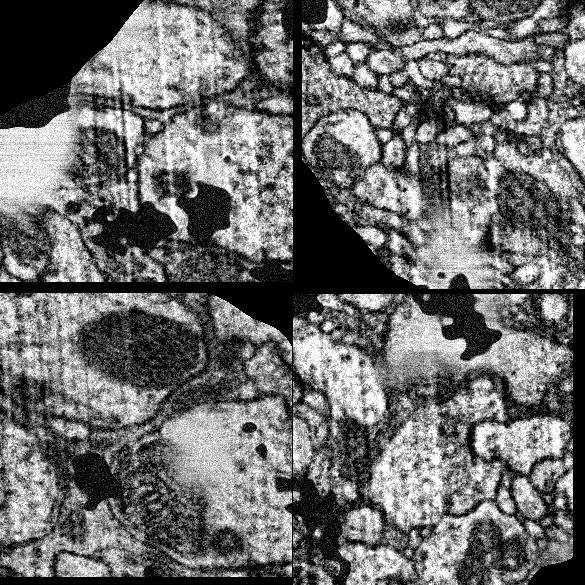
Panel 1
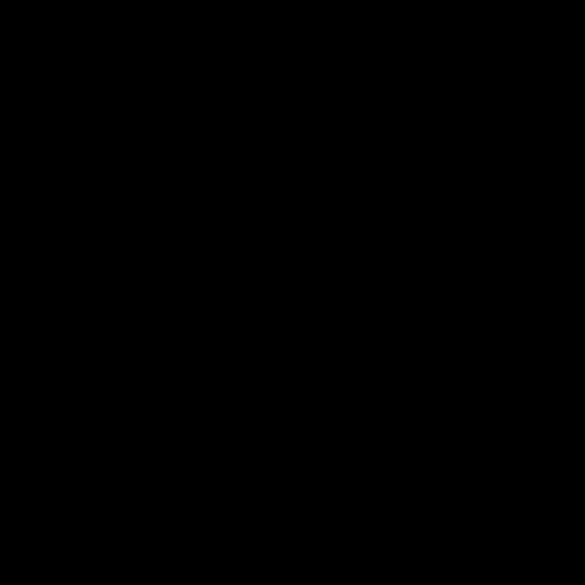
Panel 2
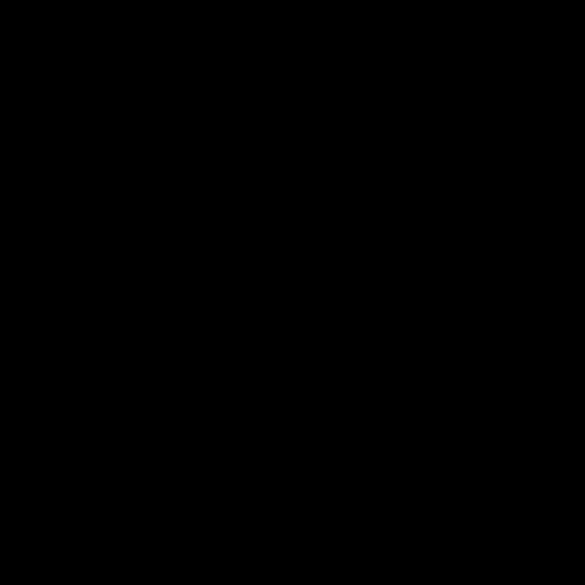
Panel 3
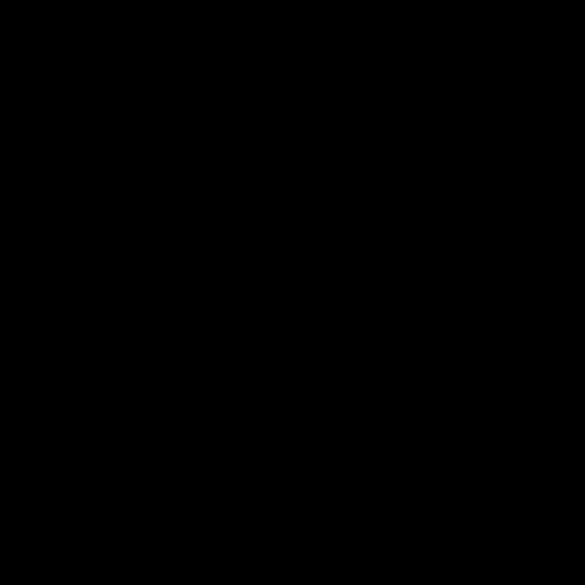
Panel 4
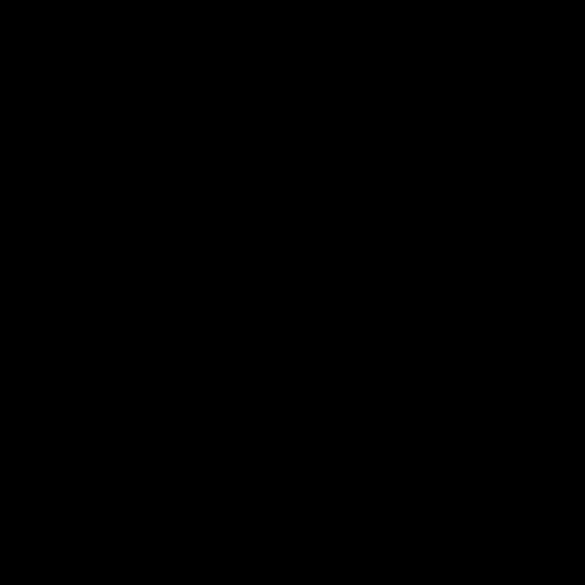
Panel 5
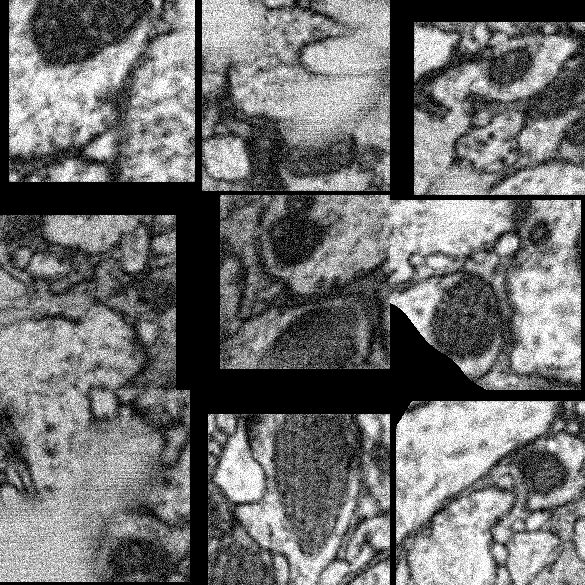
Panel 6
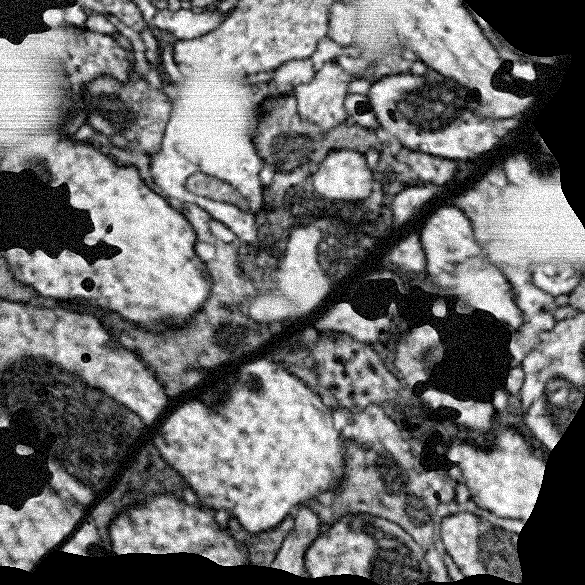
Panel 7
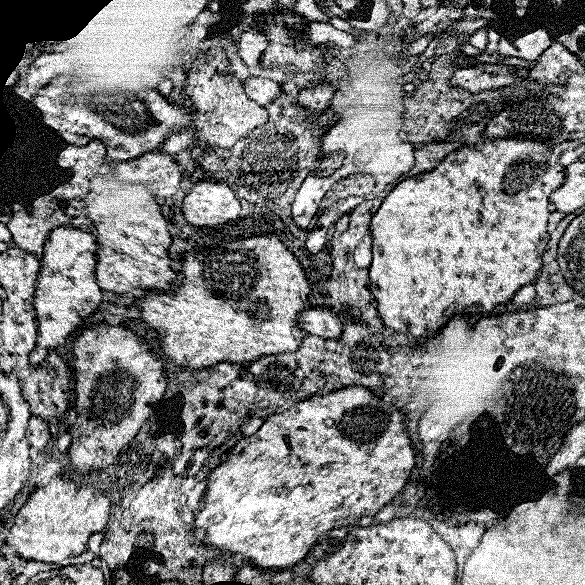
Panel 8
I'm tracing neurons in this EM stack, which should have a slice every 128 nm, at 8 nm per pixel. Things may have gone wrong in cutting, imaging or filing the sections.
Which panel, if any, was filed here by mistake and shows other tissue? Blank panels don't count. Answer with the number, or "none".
none

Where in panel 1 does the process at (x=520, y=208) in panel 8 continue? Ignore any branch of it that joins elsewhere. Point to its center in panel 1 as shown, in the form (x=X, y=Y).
(x=266, y=188)

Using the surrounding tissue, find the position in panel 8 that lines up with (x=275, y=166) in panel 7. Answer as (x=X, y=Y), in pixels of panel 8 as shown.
(x=284, y=185)

